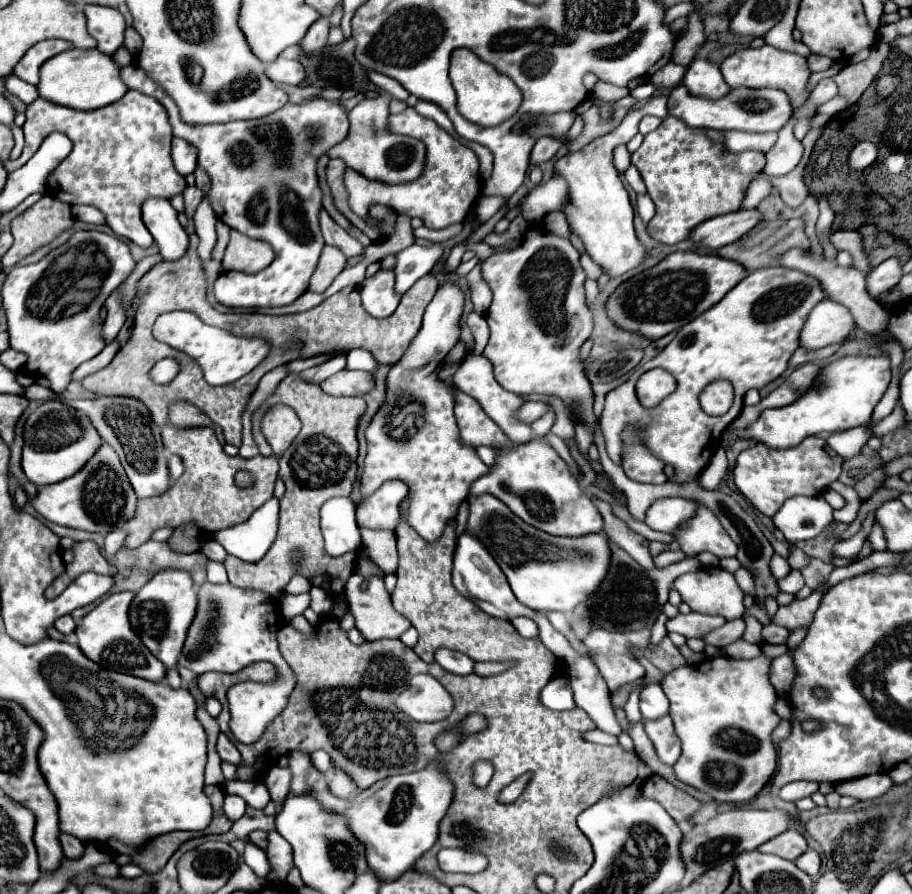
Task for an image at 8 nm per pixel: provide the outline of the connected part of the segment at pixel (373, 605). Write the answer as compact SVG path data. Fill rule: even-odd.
M359 572L351 574L351 578L349 578L347 586L345 586L345 596L347 596L347 602L349 602L349 610L351 610L353 618L355 618L355 628L363 634L365 640L399 638L411 626L411 622L393 608L391 596L389 596L381 576L365 578Z

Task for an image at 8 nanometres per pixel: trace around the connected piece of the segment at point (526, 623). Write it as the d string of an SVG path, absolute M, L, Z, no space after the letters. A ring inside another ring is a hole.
M517 616L515 620L511 620L511 624L517 628L517 632L525 638L531 638L531 636L539 636L537 632L537 624L529 618L523 618L523 616Z

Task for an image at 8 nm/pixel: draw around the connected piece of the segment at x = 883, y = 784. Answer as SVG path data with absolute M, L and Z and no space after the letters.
M876 773L859 778L859 780L837 784L835 790L841 796L855 796L859 800L873 800L873 798L883 796L893 785L893 781L887 774Z

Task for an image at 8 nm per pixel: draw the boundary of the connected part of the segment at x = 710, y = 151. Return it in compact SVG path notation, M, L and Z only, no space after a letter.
M667 116L657 130L645 136L639 150L631 154L631 164L639 168L647 194L657 208L647 224L649 236L663 244L677 244L687 240L697 224L739 210L753 174L765 168L766 154L753 150L741 154L725 152L723 144L715 144L705 136L705 130L689 128L681 120Z

